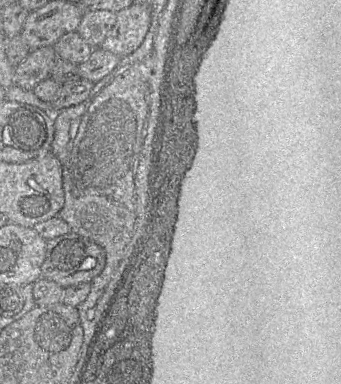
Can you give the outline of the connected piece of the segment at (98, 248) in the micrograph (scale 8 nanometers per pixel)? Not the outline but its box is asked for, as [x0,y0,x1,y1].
[47,230,107,285]

